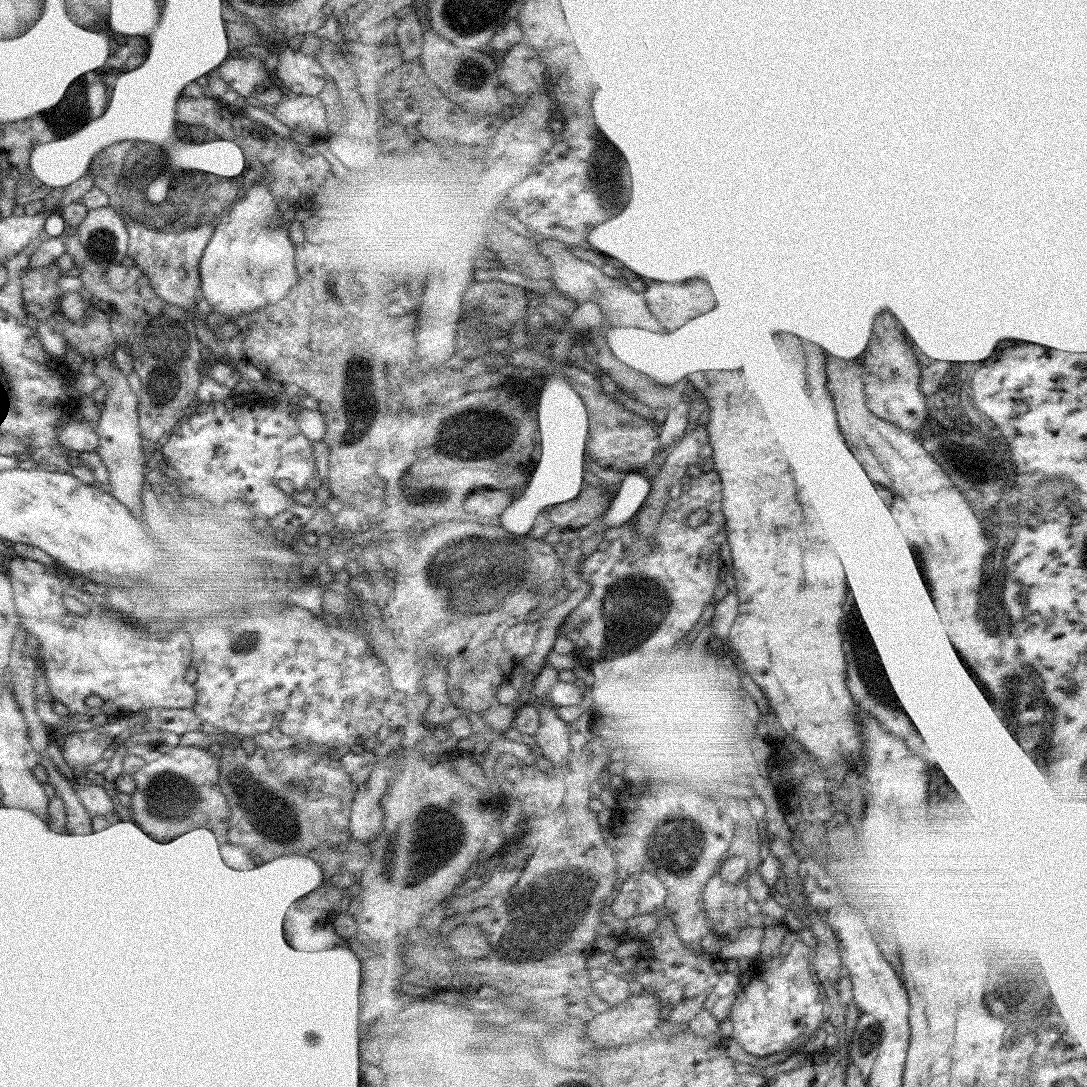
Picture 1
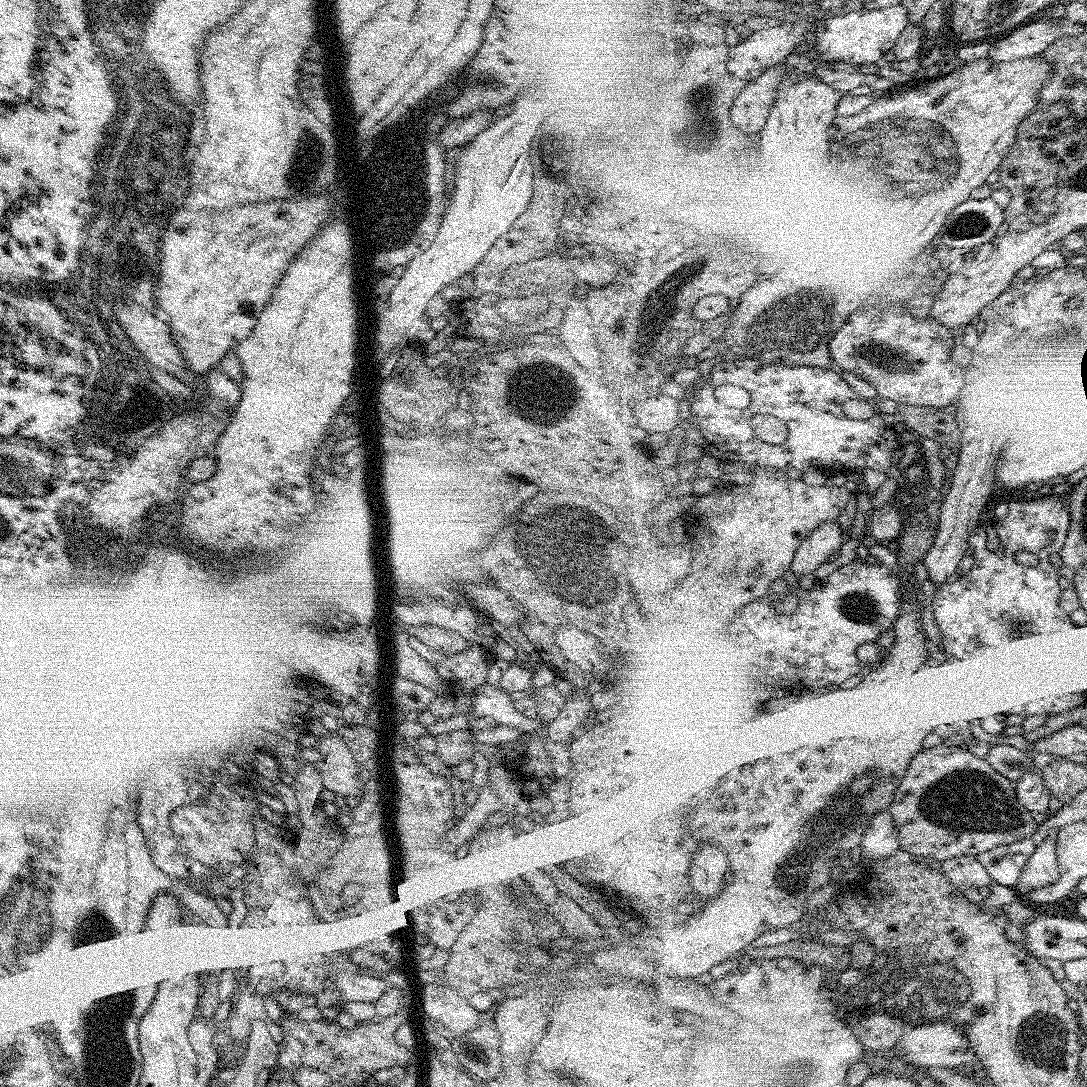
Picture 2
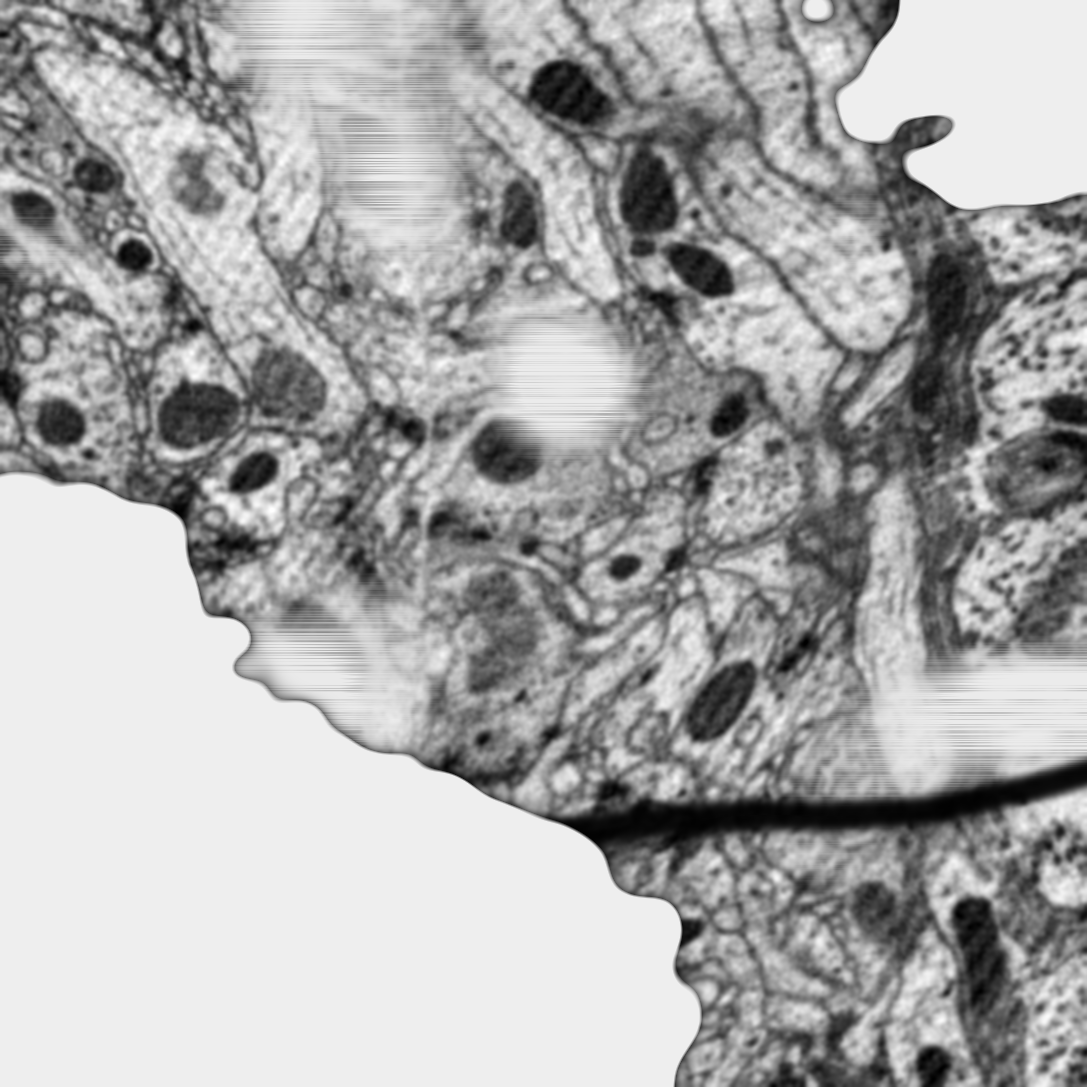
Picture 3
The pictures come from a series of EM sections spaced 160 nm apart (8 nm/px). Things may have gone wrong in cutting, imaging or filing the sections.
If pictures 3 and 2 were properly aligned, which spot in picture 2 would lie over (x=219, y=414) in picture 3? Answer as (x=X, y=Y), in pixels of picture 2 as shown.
(x=864, y=361)

